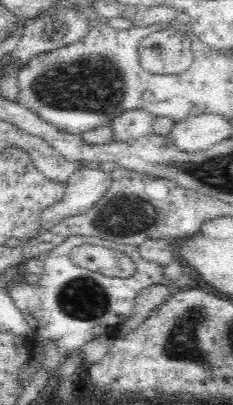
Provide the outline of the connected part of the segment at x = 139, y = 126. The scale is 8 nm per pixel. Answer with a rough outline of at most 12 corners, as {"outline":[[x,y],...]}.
{"outline":[[125,111],[108,123],[113,141],[154,133],[152,114]]}

